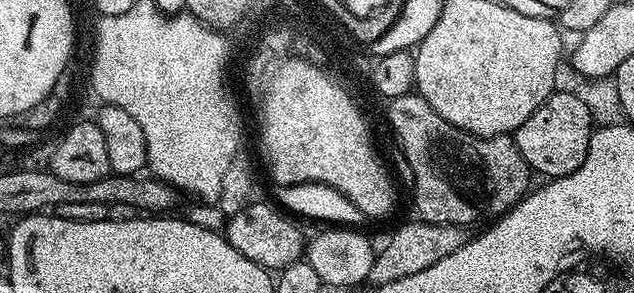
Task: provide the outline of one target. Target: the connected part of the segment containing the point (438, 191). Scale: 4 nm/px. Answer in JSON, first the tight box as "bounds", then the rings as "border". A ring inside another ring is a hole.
{"bounds":[387,92,529,228],"border":[[[418,92],[392,98],[388,106],[391,107],[387,110],[387,122],[395,133],[396,144],[403,149],[403,158],[407,161],[408,168],[411,169],[411,178],[415,181],[415,210],[419,213],[416,215],[422,221],[438,226],[471,228],[478,218],[487,218],[490,214],[506,214],[529,193],[529,167],[512,135],[476,138],[474,134],[465,134],[446,122]]]}

